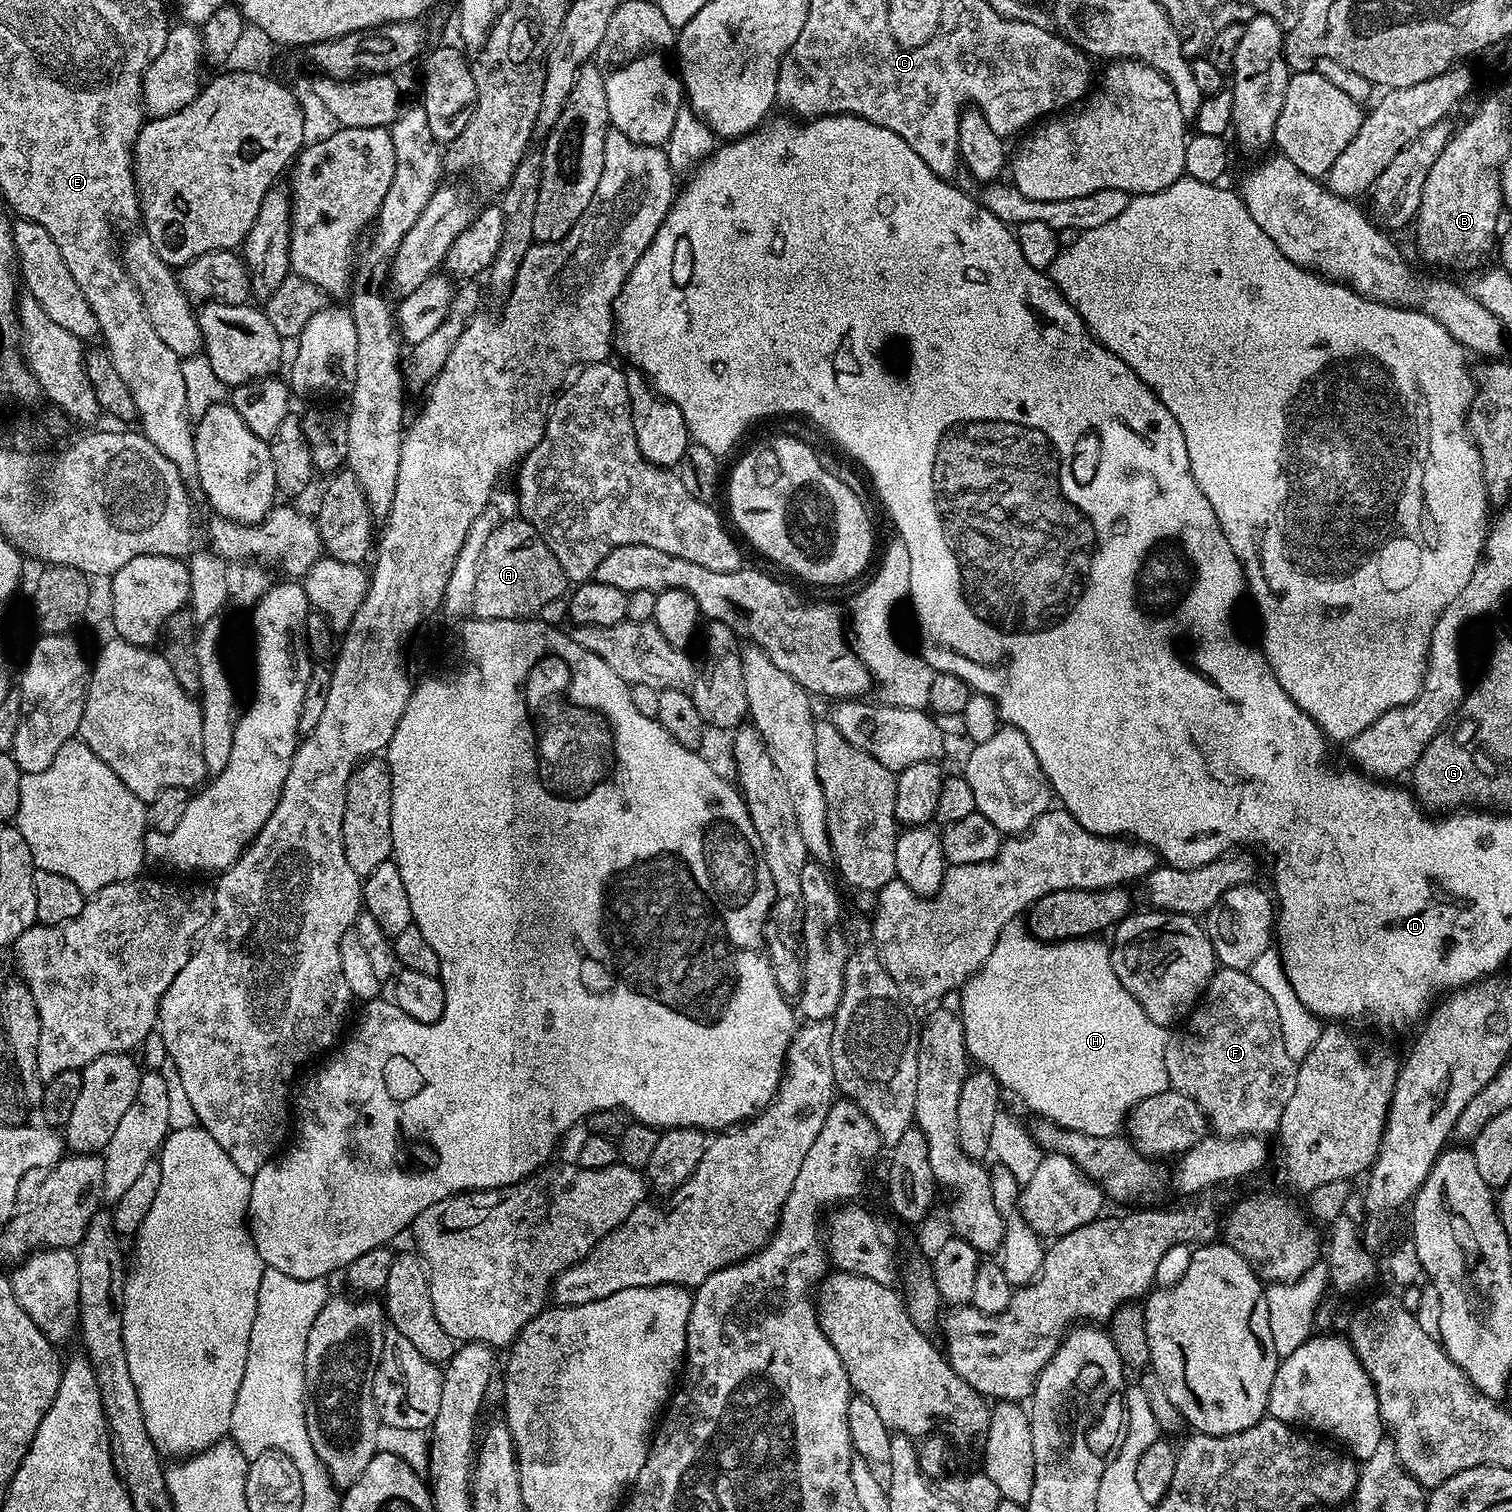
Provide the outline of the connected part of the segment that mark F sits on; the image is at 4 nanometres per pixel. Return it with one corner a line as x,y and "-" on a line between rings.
1217,967
1202,999
1173,1032
1176,1033
1173,1036
1171,1033
1164,1042
1169,1085
1196,1101
1215,1135
1264,1138
1269,1135
1267,1132
1275,1133
1279,1129
1282,1110
1286,1110
1286,1102
1294,1098
1298,1064
1290,1058
1290,1054
1286,1054
1278,1010
1274,1002
1270,1002
1270,994
1266,994
1266,990
1254,982
1251,974

